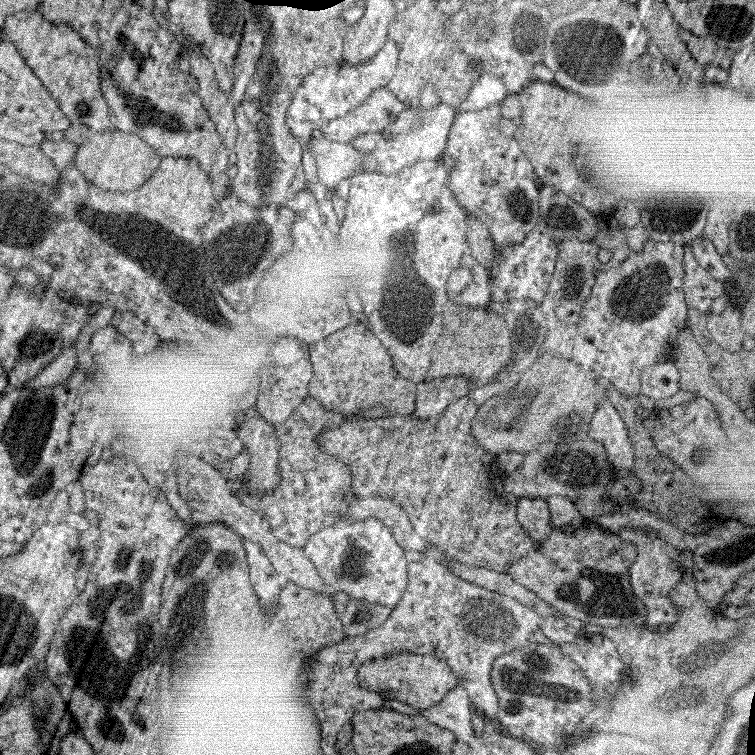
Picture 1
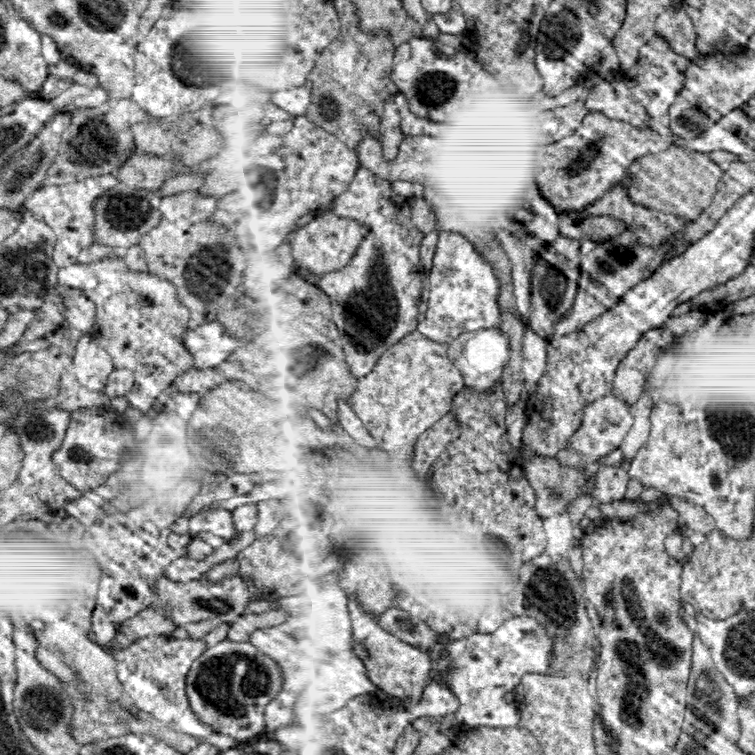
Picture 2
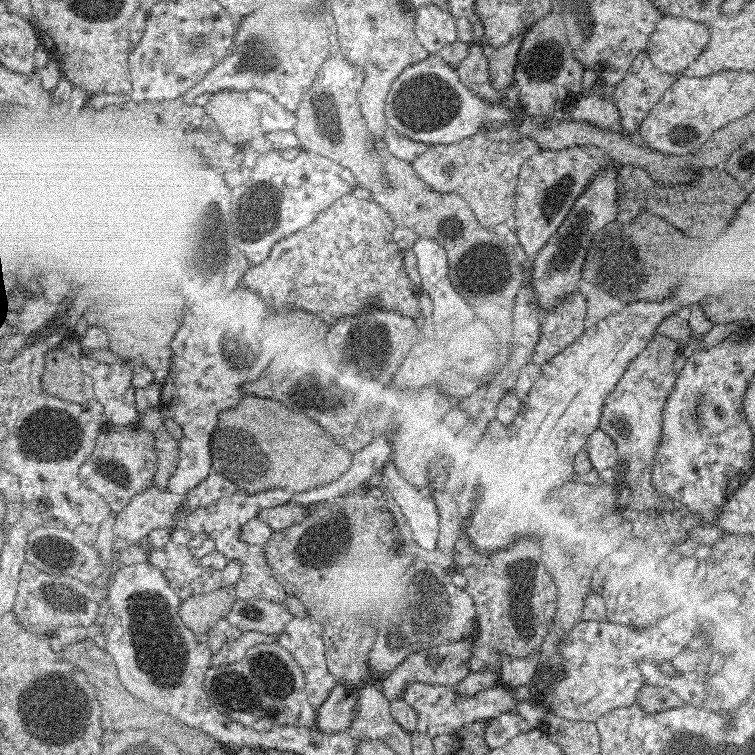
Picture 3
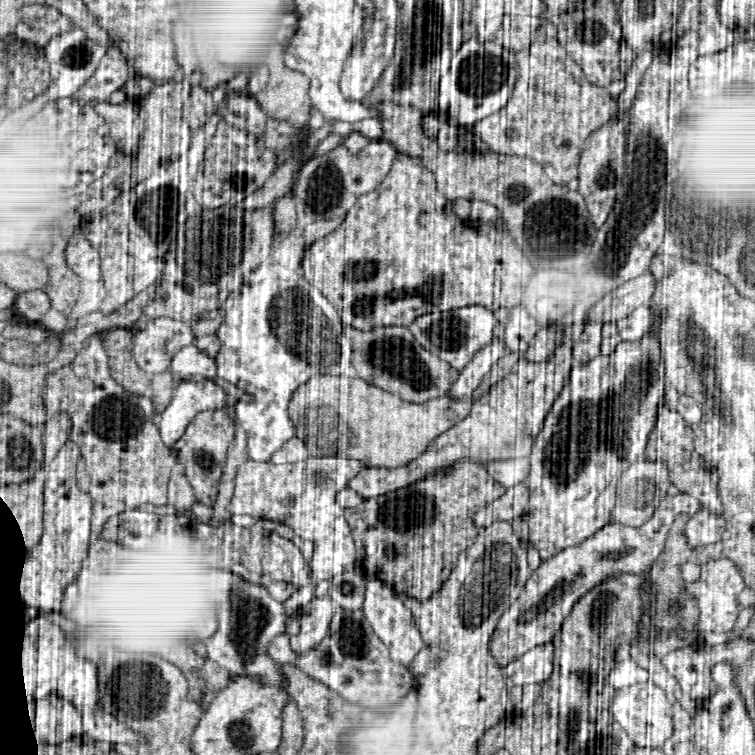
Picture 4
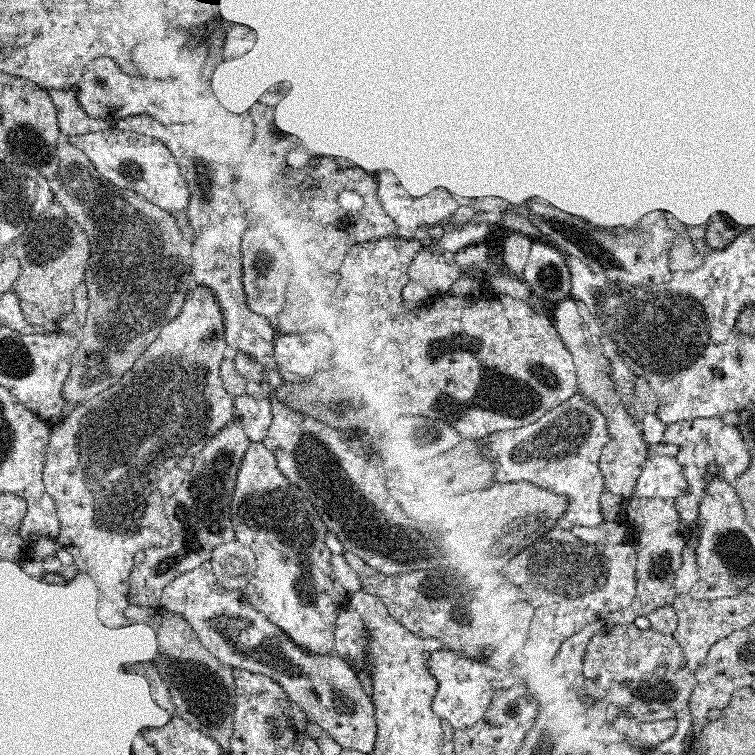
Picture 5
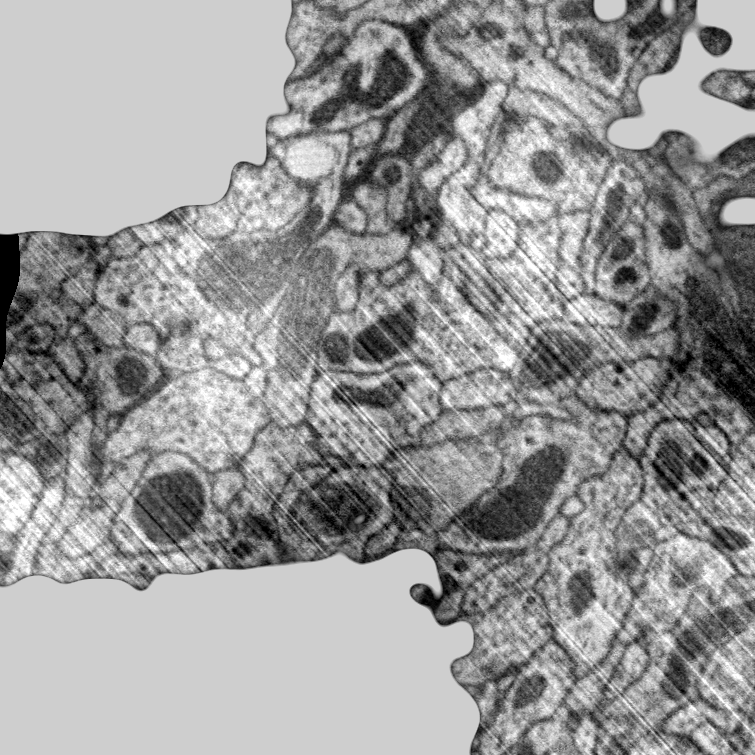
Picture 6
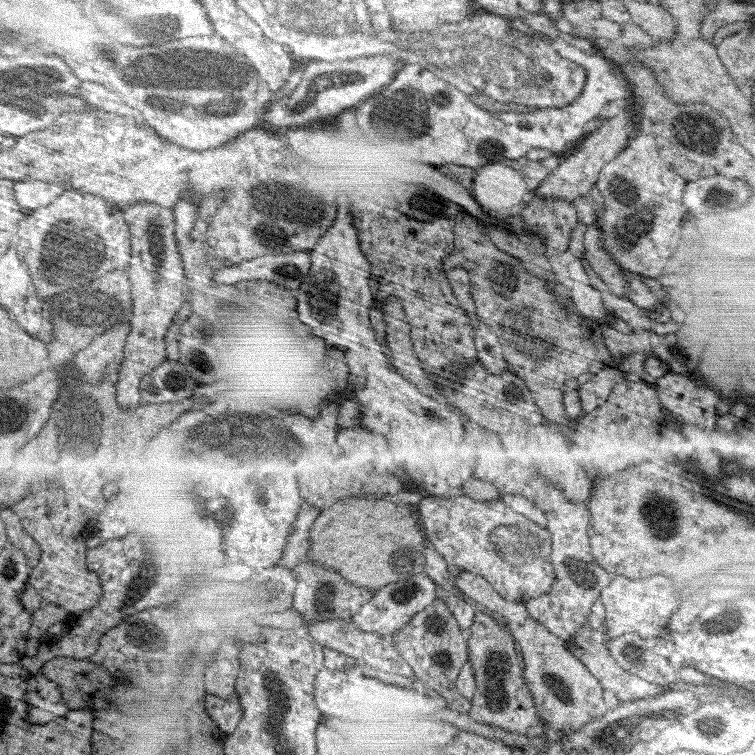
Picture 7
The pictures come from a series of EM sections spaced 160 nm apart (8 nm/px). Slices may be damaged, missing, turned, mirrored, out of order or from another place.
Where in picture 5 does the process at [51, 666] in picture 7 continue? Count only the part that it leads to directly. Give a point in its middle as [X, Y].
[202, 689]

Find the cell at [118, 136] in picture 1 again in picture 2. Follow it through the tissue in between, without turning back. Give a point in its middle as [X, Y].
[681, 180]

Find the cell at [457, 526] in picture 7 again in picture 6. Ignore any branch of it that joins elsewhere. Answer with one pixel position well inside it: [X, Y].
[323, 531]

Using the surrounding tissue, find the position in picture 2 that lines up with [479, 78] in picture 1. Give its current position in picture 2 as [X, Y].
[305, 61]

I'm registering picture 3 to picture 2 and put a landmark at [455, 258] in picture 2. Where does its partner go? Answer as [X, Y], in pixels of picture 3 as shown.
[447, 264]

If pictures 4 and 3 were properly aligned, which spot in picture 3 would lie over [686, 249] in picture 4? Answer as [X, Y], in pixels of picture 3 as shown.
[617, 303]

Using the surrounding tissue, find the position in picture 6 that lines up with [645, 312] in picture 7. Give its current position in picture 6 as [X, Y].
[187, 311]

